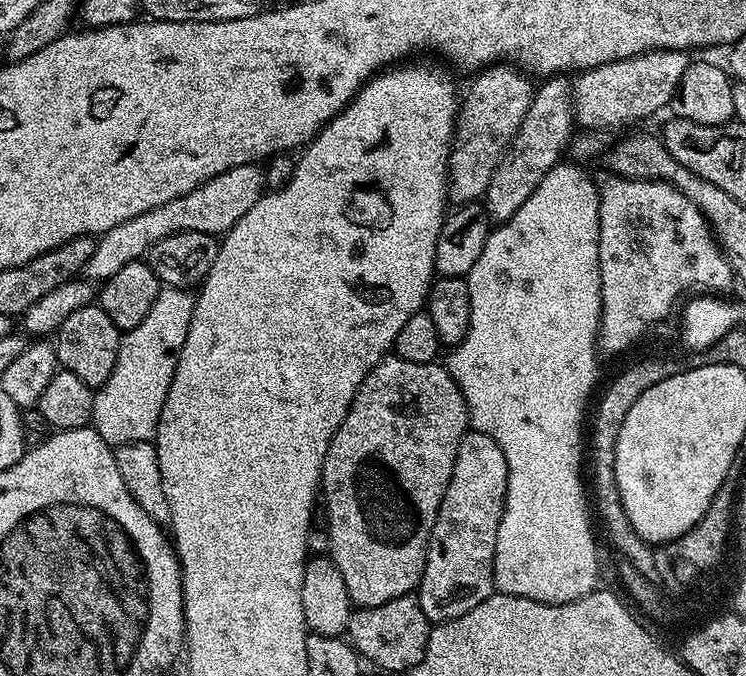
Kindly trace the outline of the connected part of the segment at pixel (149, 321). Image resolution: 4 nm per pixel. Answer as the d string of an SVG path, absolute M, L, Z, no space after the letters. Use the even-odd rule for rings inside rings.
M161 287L150 314L134 330L123 333L118 358L108 381L94 395L91 427L109 446L137 444L156 439L158 418L174 378L186 330L196 305L193 293L183 288Z

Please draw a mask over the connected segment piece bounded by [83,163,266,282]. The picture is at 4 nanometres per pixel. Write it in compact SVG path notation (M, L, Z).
M259 163L234 166L205 184L199 184L190 194L182 194L162 206L154 206L154 210L146 210L108 232L96 240L94 254L90 254L90 262L86 262L83 275L92 282L109 280L122 266L141 259L154 245L162 242L162 238L173 236L179 232L201 232L207 236L223 237L253 208L260 197L265 195L264 172Z

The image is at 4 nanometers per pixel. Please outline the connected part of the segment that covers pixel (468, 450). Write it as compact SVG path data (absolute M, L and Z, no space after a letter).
M467 431L458 446L454 474L440 503L438 518L428 539L424 573L418 585L422 614L433 625L458 618L494 592L494 554L498 526L504 513L504 456L481 432Z

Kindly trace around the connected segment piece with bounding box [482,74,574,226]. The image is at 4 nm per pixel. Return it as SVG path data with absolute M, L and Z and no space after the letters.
M552 74L544 85L537 87L532 94L530 110L526 110L526 118L522 118L522 126L518 134L504 151L504 157L494 170L494 178L490 178L490 186L486 186L482 197L482 207L493 225L505 224L514 214L518 214L518 206L534 194L538 182L546 178L551 168L561 163L560 152L567 153L574 139L574 117L572 114L572 83L567 75Z

